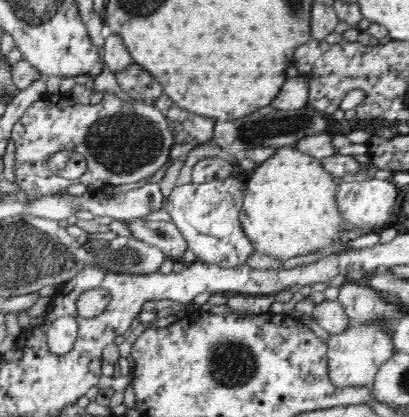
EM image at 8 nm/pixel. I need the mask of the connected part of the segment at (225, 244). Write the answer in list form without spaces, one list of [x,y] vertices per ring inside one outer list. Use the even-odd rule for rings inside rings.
[[[236,173],[210,182],[182,182],[172,189],[165,209],[197,260],[232,269],[245,265],[248,256],[255,252],[254,243],[244,233],[238,219],[244,194],[244,182],[237,179]]]

